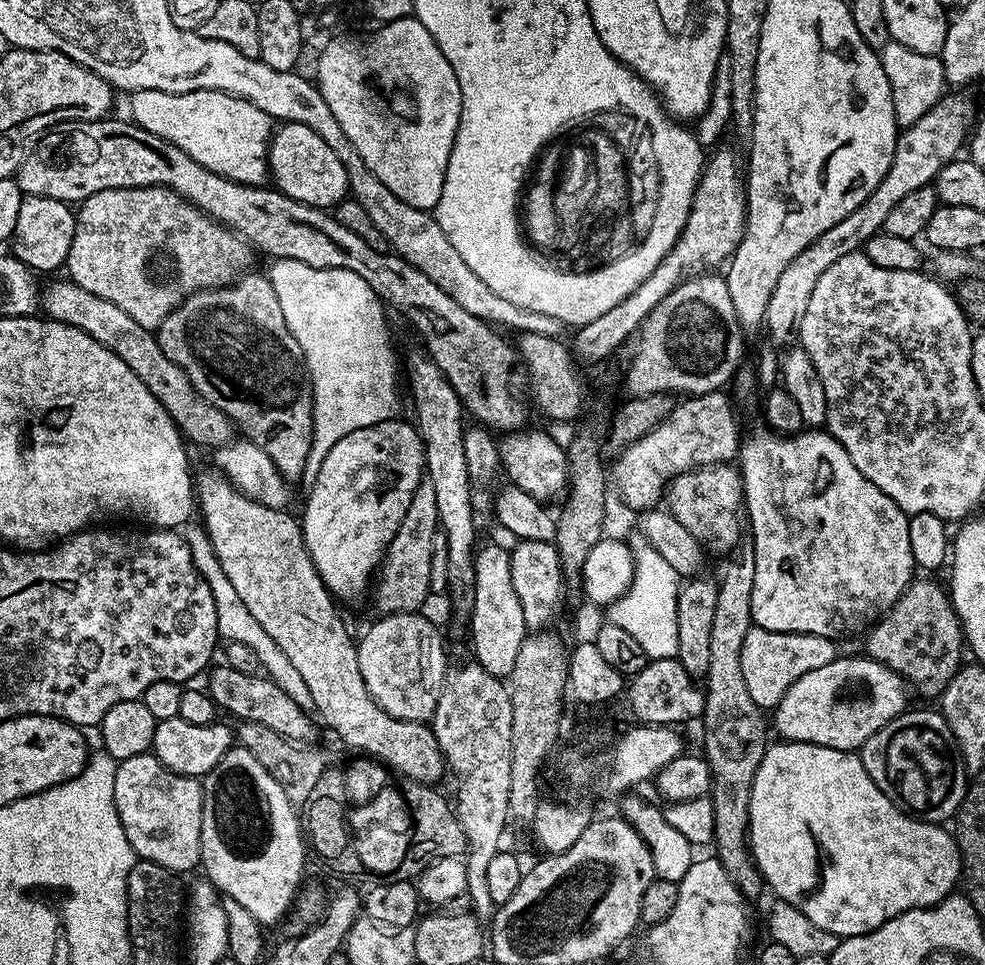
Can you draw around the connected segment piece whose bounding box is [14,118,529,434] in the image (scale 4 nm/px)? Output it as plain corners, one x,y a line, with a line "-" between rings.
70,120
59,125
58,130
45,131
36,147
21,162
14,179
18,182
25,196
45,196
65,202
83,202
95,192
114,190
115,188
168,188
178,193
183,200
188,200
204,211
207,216
220,221
232,229
241,240
248,241
257,253
265,252
268,258
277,260
297,260
306,266
315,268
345,268
350,270
361,285
364,284
380,300
385,300
396,312
401,312
412,323
414,331
420,335
423,351
442,370
442,374
454,386
464,411
473,421
496,434
521,431
529,423
528,408
520,397
520,384
516,381
518,352
510,343
499,336
497,329
486,321
479,320
467,310
462,310
454,299
446,294
436,283
430,282
418,266
406,262
401,256
389,250
379,252
374,246
366,246
358,234
353,234
338,222
331,211
315,208
298,202
272,186
253,186
239,184
224,176
206,170
190,154
186,154
176,144
162,139
150,130
124,120

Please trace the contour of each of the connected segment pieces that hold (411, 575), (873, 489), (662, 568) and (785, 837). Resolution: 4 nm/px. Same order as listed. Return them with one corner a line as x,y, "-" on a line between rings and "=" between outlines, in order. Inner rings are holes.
425,478
421,480
420,485
414,490
414,498
406,510
406,518
402,518
402,526
398,526
398,534
394,534
387,552
384,553
378,575
375,577
374,592
376,588
377,613
415,612
424,608
422,607
424,599
429,599
431,582
434,579
434,557
439,526
438,497
434,495
434,485
=
761,426
757,432
743,437
738,453
740,480
744,483
744,508
746,520
752,523
750,537
754,546
755,573
752,602
752,623
757,628
774,630
775,632
797,632
798,634
814,634
829,638
841,638
847,632
860,632
872,627
885,612
896,605
898,598
906,591
914,579
914,565
910,550
909,515
903,512
894,502
894,498
886,498
874,482
870,482
850,462
850,454
835,440
827,430
801,430
795,434
781,434
767,426
=
640,538
637,544
631,545
632,557
636,565
634,566
634,578
632,585
626,590
626,594
622,598
615,600
613,604
607,605
606,616
607,623
614,626
622,626
622,630
626,630
635,640
642,646
642,650
646,650
649,661
658,659
670,659
675,657
678,650
678,622
676,621
676,596
668,593
668,576
670,577
670,569
666,558
662,558
662,554
658,550
654,550
654,546
650,546
648,541
=
776,742
767,748
764,752
762,762
758,766
758,774
754,774
754,786
750,790
750,818
748,819
748,846
752,854
752,861
756,863
756,869
760,871
760,875
764,877
764,883
770,889
772,887
773,897
776,900
784,900
790,906
794,906
794,910
802,910
802,914
806,914
806,918
810,918
810,922
814,922
814,926
822,926
822,930
830,930
830,934
847,938
849,936
861,936
867,932
878,930
878,926
882,926
886,922
890,922
894,918
898,918
904,912
909,912
915,908
932,908
936,904
941,904
943,900
953,895
957,891
958,885
962,880
962,869
960,867
960,851
956,845
955,835
951,831
947,832
947,827
939,824
928,824
924,820
916,820
912,816
908,816
900,808
894,806
894,802
890,802
890,798
886,798
886,794
882,794
882,790
878,790
878,786
874,786
874,782
870,778
870,774
866,774
866,766
859,758
855,751
843,752
842,750
834,750
826,746
818,746
817,744
794,744
791,742

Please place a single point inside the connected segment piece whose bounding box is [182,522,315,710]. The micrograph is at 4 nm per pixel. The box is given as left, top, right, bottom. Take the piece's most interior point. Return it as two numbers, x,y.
235,623

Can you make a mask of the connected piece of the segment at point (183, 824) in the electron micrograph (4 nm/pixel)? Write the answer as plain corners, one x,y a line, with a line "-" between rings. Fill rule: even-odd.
151,751
126,758
116,765
114,806
126,838
141,860
158,862
177,874
200,864
204,790
195,776
174,774

